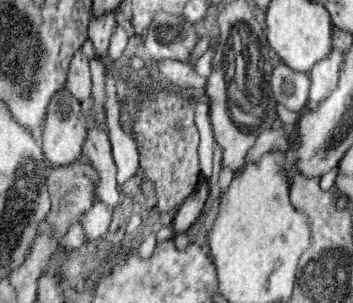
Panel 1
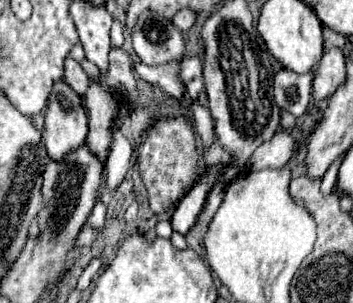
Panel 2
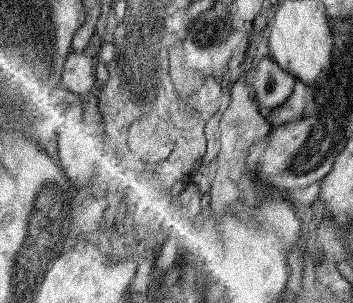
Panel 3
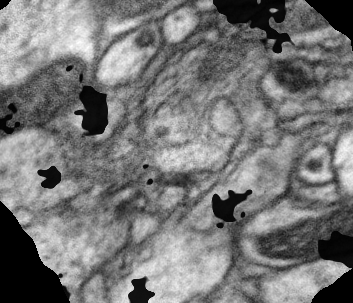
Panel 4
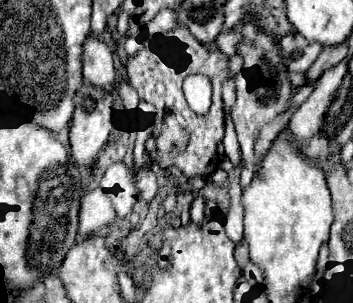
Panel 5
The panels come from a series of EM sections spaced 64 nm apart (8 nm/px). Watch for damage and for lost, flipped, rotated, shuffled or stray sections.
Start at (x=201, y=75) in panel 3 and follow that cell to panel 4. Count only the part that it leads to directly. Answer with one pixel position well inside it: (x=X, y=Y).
(x=294, y=81)

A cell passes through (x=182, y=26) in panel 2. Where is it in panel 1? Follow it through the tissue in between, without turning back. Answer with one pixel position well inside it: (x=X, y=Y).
(x=195, y=12)

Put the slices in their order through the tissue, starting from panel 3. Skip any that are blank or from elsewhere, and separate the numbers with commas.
3, 4, 5, 1, 2

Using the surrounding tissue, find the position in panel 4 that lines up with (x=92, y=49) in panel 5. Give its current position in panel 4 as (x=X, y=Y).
(x=188, y=11)

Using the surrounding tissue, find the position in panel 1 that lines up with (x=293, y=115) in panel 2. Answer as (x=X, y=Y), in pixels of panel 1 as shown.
(x=289, y=111)

